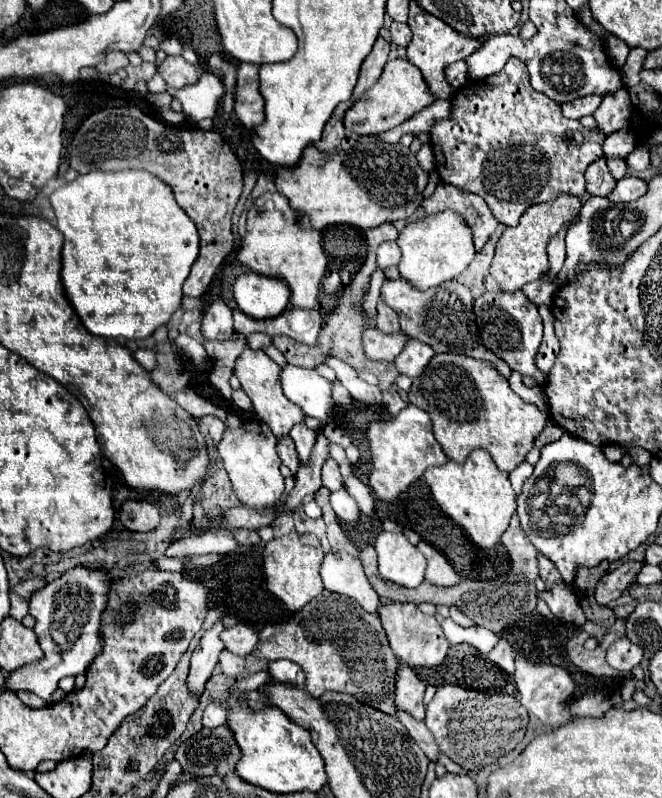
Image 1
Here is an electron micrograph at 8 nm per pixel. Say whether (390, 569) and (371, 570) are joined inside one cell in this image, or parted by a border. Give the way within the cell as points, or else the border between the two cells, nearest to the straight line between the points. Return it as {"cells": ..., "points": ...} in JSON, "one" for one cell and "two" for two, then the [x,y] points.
{"cells":"two","points":[[374,544],[377,552],[378,570],[384,580],[409,589],[417,588],[425,581]]}

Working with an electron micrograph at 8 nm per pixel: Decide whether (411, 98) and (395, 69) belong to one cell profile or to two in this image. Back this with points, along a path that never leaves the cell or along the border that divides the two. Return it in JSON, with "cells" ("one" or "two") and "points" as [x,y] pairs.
{"cells":"one","points":[[407,84]]}

